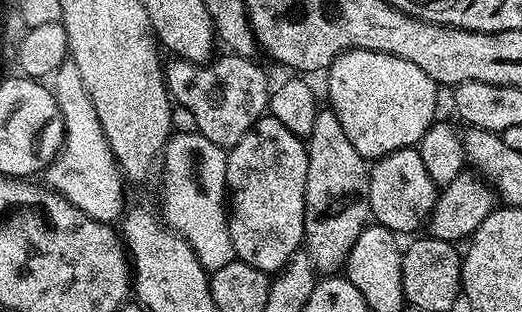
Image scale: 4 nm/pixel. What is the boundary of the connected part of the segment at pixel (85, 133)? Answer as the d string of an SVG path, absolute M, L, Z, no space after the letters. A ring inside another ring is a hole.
M66 61L57 74L52 76L51 87L65 119L65 140L52 165L45 168L44 182L58 191L71 205L85 211L87 217L100 223L112 224L120 220L126 210L127 187L121 170L117 168L107 137L99 125L99 117L95 117L95 105L91 105L91 97L87 97L87 89L83 89L83 77L79 77L79 69L75 69L71 61Z

